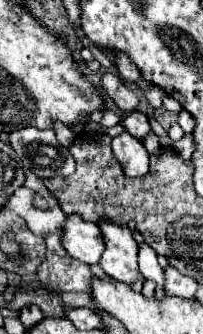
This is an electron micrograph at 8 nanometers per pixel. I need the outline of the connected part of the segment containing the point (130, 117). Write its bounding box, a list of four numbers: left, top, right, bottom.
[124,111,152,139]

